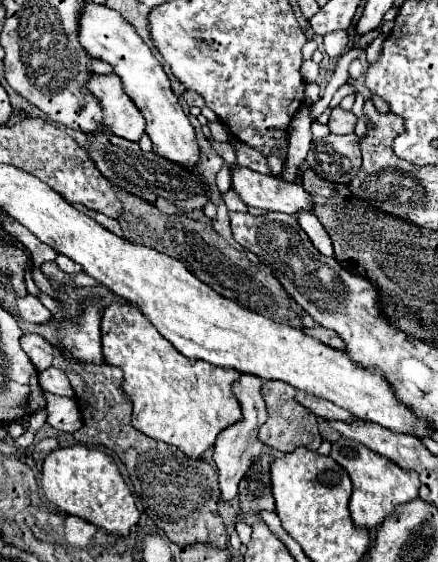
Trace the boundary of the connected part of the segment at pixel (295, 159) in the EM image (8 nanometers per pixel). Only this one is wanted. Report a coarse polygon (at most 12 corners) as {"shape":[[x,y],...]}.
{"shape":[[310,103],[290,123],[286,165],[280,177],[298,183],[310,133]]}

